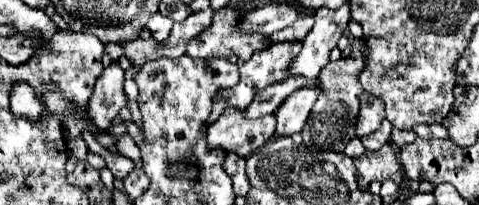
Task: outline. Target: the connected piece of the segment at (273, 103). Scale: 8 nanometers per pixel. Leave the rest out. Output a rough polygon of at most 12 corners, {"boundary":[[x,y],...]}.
{"boundary":[[304,80],[284,82],[264,88],[246,108],[244,118],[276,112],[284,98]]}

